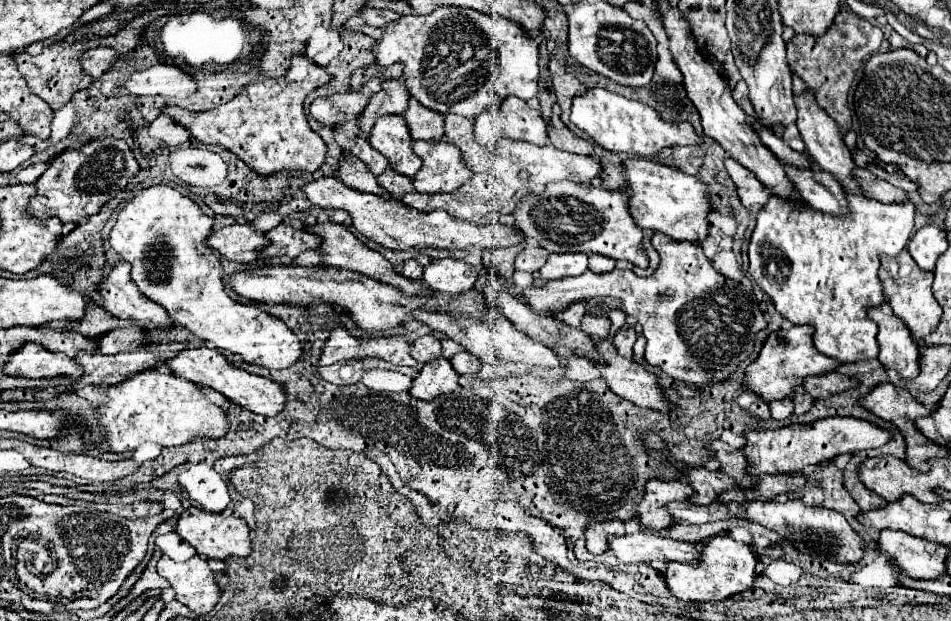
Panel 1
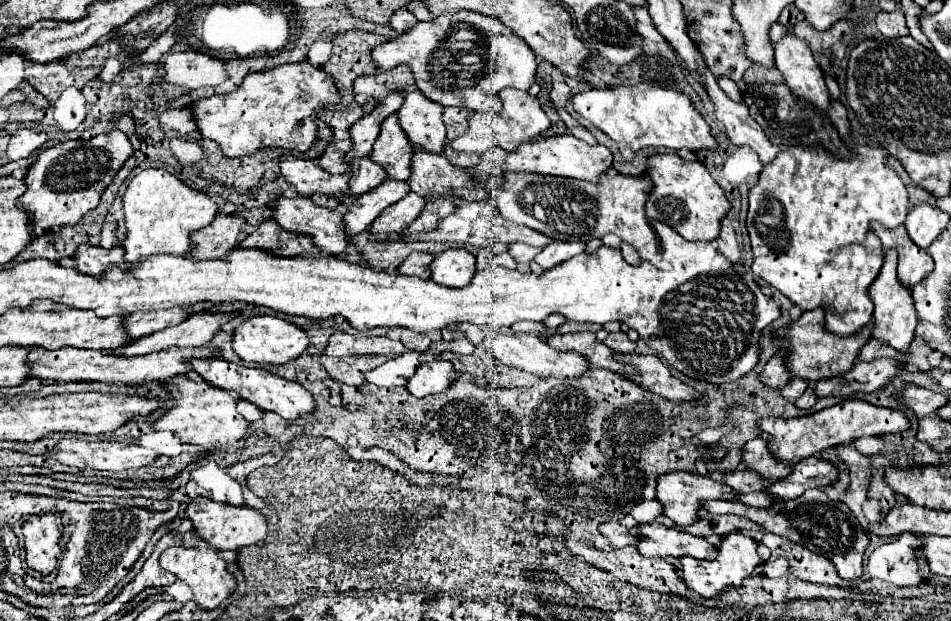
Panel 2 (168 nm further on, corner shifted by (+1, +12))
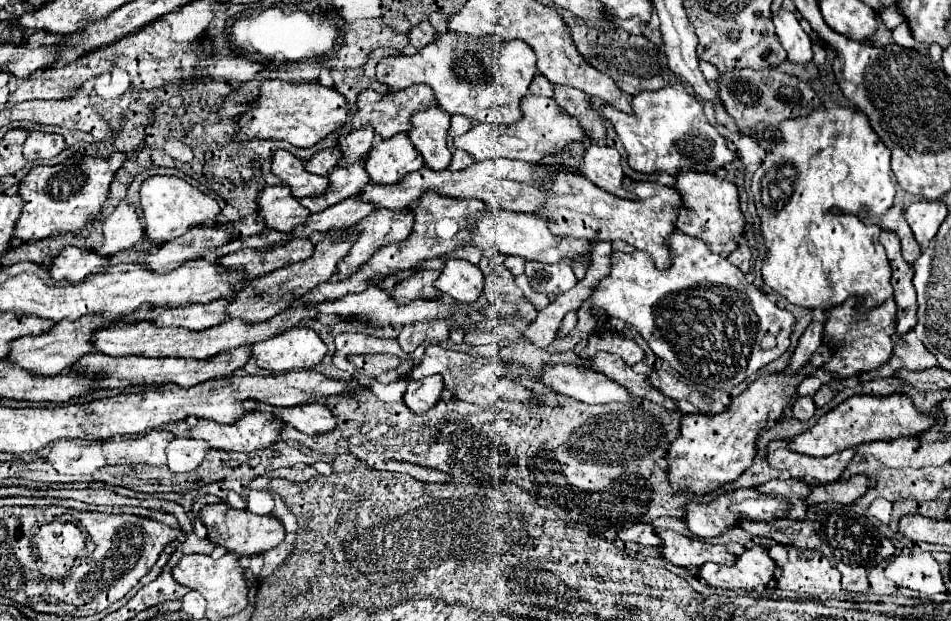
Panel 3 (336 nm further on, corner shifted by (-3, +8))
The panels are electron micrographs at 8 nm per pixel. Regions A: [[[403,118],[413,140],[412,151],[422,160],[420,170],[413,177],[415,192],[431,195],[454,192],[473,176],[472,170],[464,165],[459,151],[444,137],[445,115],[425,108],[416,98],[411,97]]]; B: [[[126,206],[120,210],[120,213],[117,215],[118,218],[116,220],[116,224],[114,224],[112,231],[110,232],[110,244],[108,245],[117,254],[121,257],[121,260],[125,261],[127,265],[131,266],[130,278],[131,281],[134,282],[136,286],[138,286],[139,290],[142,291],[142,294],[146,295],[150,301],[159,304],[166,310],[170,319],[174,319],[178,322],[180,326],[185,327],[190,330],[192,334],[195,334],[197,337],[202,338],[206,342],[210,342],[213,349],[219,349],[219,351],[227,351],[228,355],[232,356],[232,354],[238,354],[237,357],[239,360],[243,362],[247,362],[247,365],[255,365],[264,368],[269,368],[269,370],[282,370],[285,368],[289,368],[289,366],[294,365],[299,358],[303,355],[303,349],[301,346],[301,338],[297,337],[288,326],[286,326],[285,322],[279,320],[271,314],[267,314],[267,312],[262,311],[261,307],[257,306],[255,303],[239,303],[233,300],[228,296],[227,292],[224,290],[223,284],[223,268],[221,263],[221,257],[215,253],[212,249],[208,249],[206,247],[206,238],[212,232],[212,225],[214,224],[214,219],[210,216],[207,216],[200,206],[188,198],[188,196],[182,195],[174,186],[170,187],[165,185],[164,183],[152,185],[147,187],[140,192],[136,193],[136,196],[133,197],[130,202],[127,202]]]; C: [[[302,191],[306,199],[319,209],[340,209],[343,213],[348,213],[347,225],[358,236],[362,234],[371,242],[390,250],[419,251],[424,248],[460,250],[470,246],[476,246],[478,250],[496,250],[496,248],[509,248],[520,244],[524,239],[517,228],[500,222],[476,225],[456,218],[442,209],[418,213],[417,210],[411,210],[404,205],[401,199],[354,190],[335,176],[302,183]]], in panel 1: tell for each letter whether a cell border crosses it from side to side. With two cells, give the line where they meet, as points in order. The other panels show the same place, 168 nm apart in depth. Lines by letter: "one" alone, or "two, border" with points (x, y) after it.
A: two, border (444, 139), (442, 138), (437, 142), (420, 139), (413, 141)
B: one
C: one

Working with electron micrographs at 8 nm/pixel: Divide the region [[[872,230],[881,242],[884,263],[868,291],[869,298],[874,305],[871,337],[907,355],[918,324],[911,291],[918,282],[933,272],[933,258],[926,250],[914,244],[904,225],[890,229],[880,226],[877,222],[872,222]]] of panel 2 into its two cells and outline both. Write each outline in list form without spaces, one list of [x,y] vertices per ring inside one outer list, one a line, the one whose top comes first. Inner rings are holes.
[[[872,222],[872,230],[881,242],[883,255],[887,255],[891,249],[897,251],[897,276],[900,286],[913,291],[918,282],[933,272],[933,258],[926,250],[914,244],[904,225],[890,229]]]
[[[891,249],[887,255],[884,255],[883,266],[868,291],[869,298],[874,305],[871,337],[883,342],[883,345],[890,346],[903,355],[907,355],[915,337],[918,316],[911,291],[899,284],[897,269],[897,251]]]

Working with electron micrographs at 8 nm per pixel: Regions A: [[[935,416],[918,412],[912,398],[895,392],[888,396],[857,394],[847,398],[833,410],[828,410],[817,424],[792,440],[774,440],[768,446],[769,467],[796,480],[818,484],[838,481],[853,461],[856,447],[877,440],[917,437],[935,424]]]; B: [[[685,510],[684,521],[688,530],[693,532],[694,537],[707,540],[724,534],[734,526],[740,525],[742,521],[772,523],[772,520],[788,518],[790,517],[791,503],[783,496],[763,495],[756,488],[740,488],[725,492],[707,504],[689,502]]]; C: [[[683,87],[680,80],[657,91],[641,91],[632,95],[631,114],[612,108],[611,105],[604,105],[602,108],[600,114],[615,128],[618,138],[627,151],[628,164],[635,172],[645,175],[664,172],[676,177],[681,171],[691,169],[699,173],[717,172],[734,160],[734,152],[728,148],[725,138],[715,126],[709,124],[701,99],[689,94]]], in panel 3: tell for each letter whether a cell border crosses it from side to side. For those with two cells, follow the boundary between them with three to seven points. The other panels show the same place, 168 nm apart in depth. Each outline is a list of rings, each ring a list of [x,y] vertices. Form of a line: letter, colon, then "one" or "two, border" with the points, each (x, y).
A: two, border (790, 441), (788, 444), (790, 449), (810, 456), (828, 456), (843, 449), (855, 448)
B: one
C: one

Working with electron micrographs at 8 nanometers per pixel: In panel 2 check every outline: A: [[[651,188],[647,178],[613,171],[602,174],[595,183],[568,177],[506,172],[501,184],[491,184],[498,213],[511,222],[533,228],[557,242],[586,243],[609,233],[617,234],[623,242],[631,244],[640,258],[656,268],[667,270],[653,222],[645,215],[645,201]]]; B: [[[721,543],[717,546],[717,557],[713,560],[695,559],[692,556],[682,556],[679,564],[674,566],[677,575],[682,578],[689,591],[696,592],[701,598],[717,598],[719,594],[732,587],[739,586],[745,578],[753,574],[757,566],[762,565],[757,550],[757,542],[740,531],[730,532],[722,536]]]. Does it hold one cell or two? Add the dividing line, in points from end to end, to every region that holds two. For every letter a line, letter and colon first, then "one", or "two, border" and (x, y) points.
A: one
B: one

